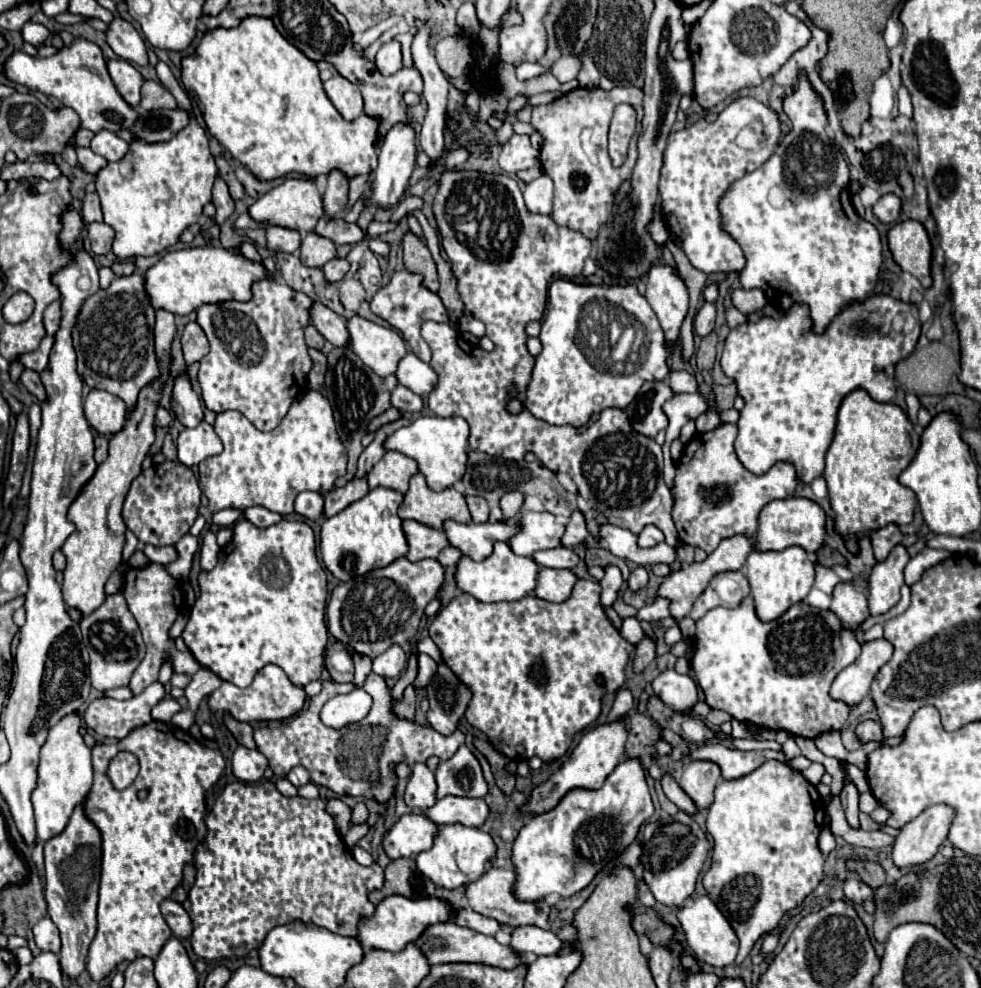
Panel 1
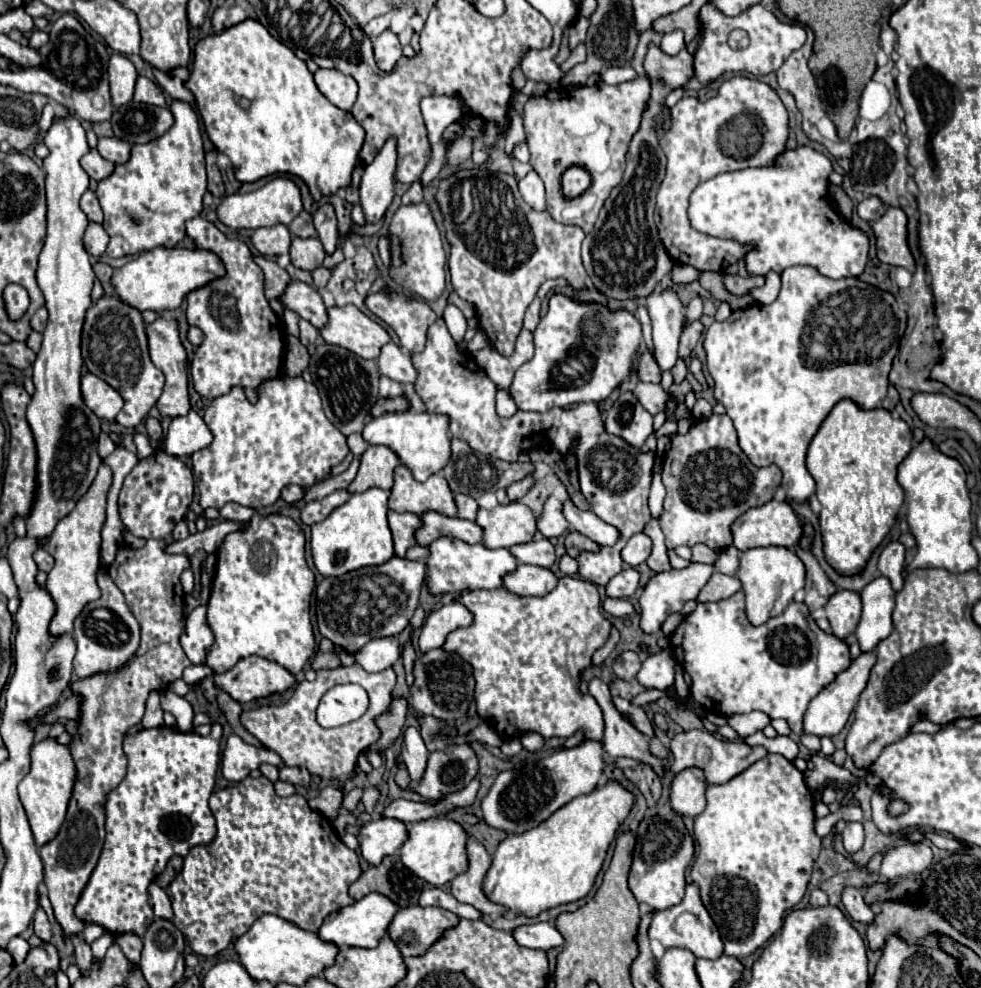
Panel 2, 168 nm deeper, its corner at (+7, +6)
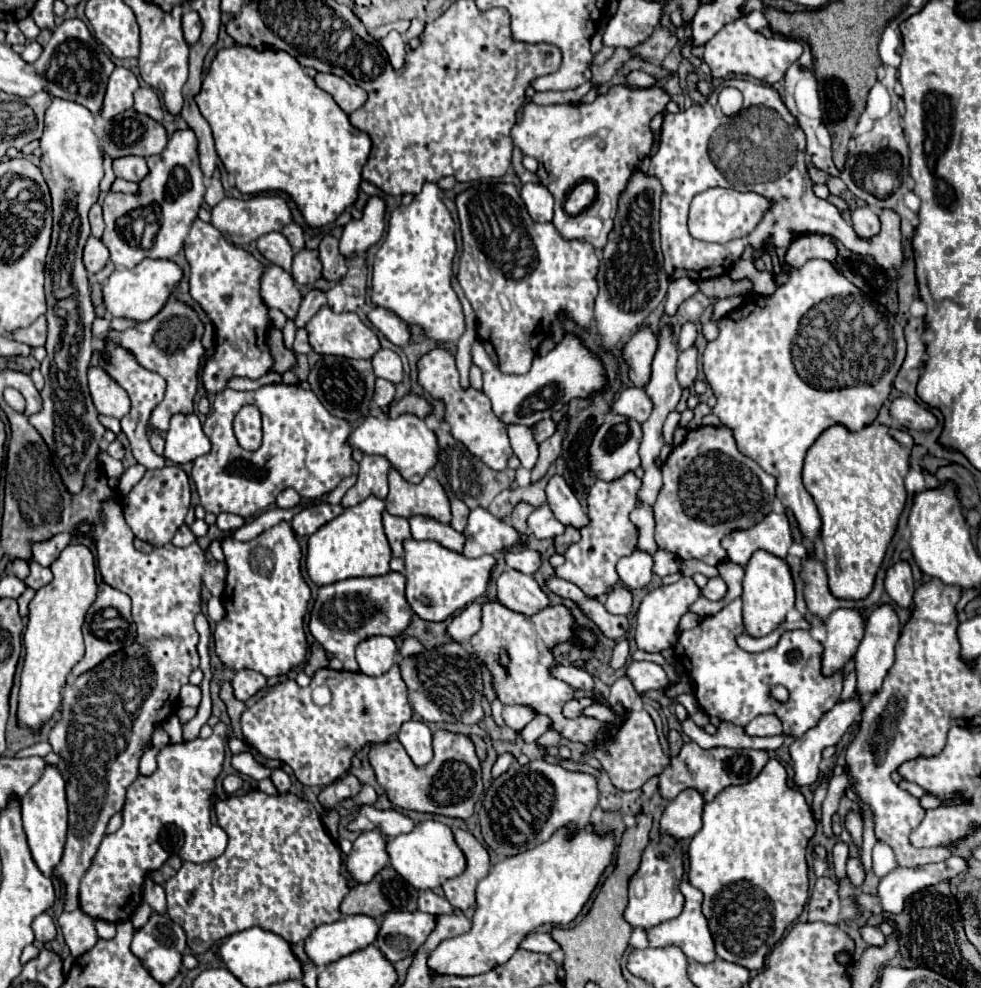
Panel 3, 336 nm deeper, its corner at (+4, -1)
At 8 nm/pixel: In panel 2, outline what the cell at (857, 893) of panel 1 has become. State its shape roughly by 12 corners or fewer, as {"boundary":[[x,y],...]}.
{"boundary":[[847,886],[841,898],[853,920],[869,924],[875,914],[859,888]]}

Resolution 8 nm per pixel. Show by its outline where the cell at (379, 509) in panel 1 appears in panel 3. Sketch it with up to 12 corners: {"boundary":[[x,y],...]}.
{"boundary":[[384,501],[344,509],[308,539],[316,585],[390,571]]}

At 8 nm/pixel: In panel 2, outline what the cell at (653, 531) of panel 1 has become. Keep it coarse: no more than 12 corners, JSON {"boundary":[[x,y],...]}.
{"boundary":[[645,532],[631,536],[621,558],[639,566],[651,554],[651,538]]}

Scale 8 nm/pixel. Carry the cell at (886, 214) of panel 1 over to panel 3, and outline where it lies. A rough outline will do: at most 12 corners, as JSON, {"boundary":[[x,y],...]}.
{"boundary":[[868,207],[852,211],[858,237],[870,239],[880,231],[880,219]]}

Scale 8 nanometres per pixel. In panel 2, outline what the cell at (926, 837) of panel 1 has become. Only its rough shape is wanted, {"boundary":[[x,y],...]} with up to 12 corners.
{"boundary":[[925,842],[885,852],[881,876],[897,878],[923,872],[933,860]]}

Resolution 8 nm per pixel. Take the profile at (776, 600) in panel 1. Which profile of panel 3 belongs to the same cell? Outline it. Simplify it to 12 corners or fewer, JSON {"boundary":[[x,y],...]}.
{"boundary":[[756,551],[746,565],[746,635],[764,637],[794,607],[786,561]]}

